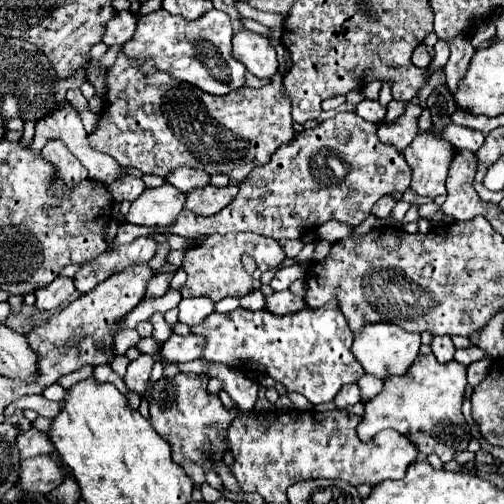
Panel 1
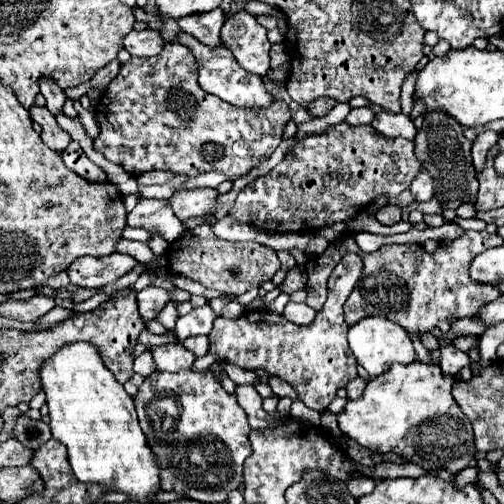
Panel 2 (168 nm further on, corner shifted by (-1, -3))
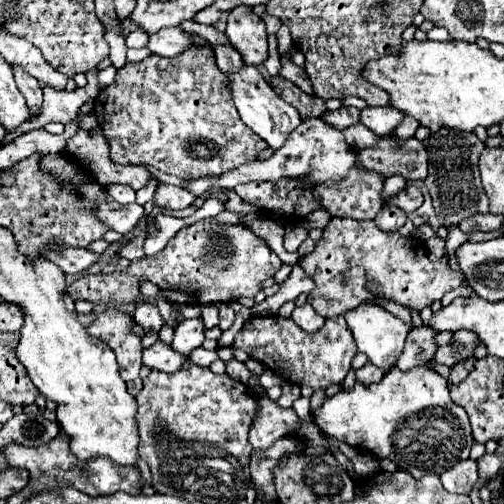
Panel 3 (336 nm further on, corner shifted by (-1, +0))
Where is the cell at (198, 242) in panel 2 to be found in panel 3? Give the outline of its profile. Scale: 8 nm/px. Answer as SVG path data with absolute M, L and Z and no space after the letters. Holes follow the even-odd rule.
M205 218L193 226L181 228L169 242L167 246L157 252L151 258L143 258L137 262L131 262L131 266L127 268L125 274L97 274L97 276L83 276L79 280L75 280L71 286L67 286L67 294L75 300L87 300L93 304L123 304L123 302L133 302L133 300L147 300L139 294L139 280L151 280L155 282L161 290L163 296L169 302L177 302L177 304L217 304L217 302L235 302L241 296L255 296L261 290L263 280L273 278L275 272L279 270L281 260L277 258L277 254L261 240L257 238L249 228L245 226L237 226L237 224L219 224L211 218Z

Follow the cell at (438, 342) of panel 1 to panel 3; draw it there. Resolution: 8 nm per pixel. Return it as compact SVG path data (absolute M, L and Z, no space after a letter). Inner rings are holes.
M467 358L467 360L461 360L461 362L457 362L457 364L451 368L449 382L451 382L451 384L463 382L463 380L467 378L467 374L473 370L473 364L475 364L475 358Z

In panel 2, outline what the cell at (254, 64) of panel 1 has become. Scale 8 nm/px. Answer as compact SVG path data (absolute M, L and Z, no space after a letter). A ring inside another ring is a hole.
M247 11L231 15L221 29L221 43L231 49L237 63L255 75L265 75L269 69L269 49L267 29L257 23Z

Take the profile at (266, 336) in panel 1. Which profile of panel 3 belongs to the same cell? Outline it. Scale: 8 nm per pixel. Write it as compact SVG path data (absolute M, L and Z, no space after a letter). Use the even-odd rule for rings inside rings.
M251 316L243 328L235 334L231 344L233 350L247 352L249 358L259 360L269 370L293 384L307 384L313 390L329 388L331 384L341 384L351 370L351 360L357 352L351 330L343 316L327 318L323 328L315 334L303 332L291 318L283 316Z

